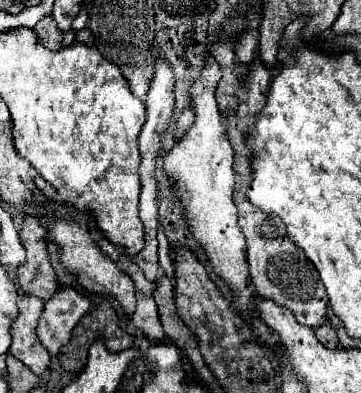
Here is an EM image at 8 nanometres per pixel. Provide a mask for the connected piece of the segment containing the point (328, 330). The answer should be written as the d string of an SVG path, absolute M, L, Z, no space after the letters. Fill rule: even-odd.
M327 321L325 325L321 325L317 331L315 331L319 343L323 343L325 347L331 347L331 349L337 349L339 347L339 341L337 341L337 335L335 335L335 327Z

